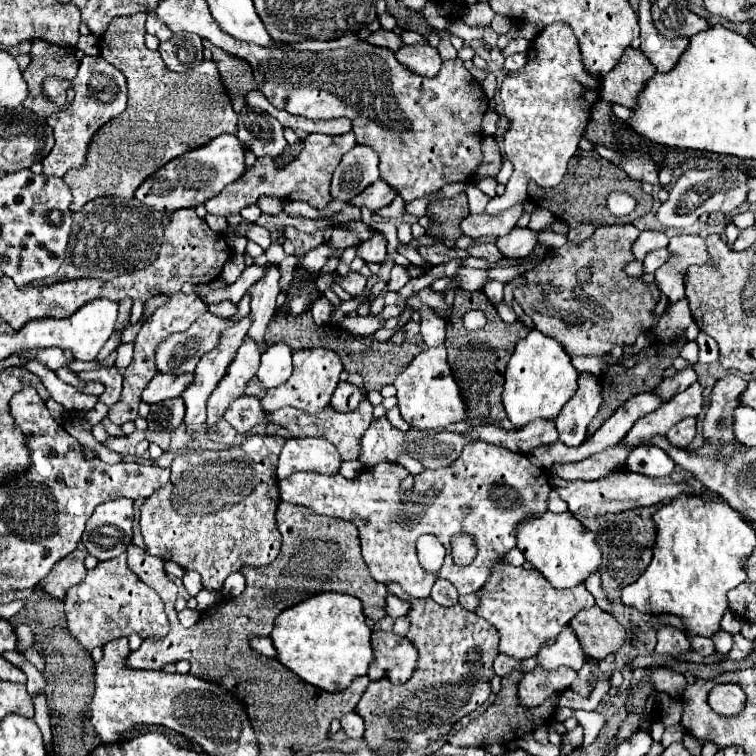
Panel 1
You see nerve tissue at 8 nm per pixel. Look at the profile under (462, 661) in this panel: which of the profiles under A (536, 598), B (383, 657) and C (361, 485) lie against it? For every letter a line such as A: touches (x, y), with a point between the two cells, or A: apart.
A: touches (491, 626)
B: touches (414, 670)
C: touches (419, 597)

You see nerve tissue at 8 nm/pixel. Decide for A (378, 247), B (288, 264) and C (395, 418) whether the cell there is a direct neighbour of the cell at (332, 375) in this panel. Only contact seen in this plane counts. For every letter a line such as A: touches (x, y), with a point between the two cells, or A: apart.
A: apart
B: apart
C: apart

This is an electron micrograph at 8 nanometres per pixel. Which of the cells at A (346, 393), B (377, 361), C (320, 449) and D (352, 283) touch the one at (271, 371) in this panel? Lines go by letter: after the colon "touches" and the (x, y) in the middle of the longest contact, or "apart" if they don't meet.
A: apart
B: touches (282, 343)
C: apart
D: apart

